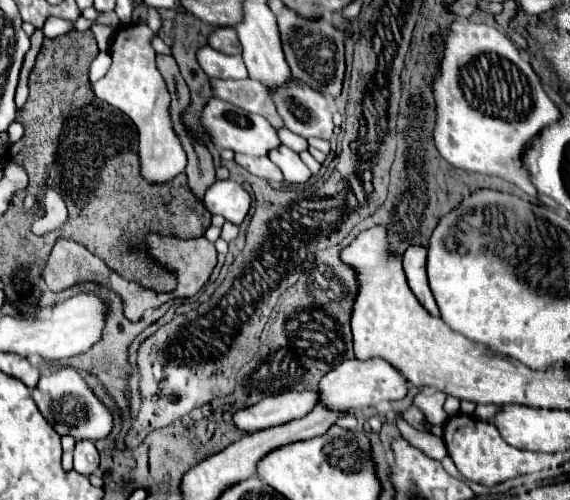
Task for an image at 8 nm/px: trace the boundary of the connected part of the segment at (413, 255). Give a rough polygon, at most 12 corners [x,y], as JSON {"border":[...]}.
{"border":[[426,247],[404,259],[408,287],[422,307],[440,317],[426,277]]}

